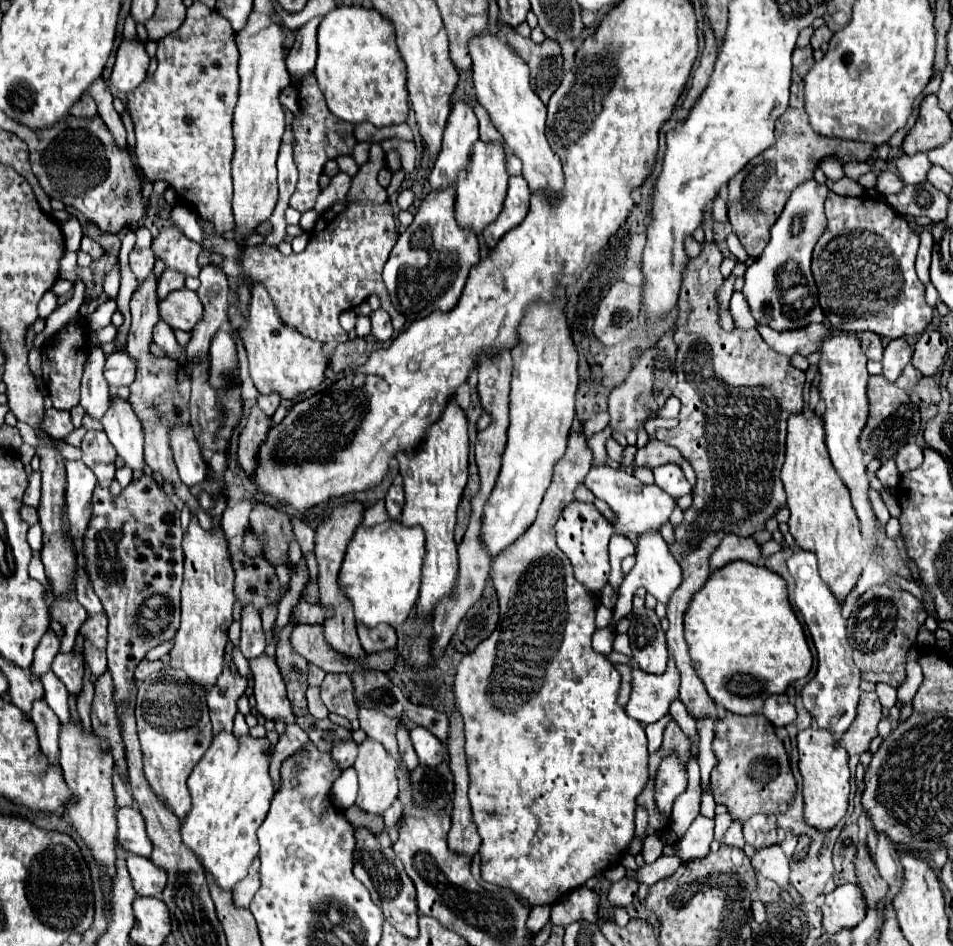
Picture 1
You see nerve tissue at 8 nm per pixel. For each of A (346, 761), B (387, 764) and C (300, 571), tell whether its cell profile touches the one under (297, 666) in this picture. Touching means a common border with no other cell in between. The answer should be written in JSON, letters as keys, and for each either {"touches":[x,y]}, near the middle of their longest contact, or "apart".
{"A":"apart","B":"apart","C":{"touches":[285,627]}}

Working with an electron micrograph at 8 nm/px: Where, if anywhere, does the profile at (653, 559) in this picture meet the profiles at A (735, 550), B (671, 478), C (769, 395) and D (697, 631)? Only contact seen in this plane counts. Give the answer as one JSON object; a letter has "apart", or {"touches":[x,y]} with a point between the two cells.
{"A":"apart","B":"apart","C":{"touches":[681,570]},"D":"apart"}

